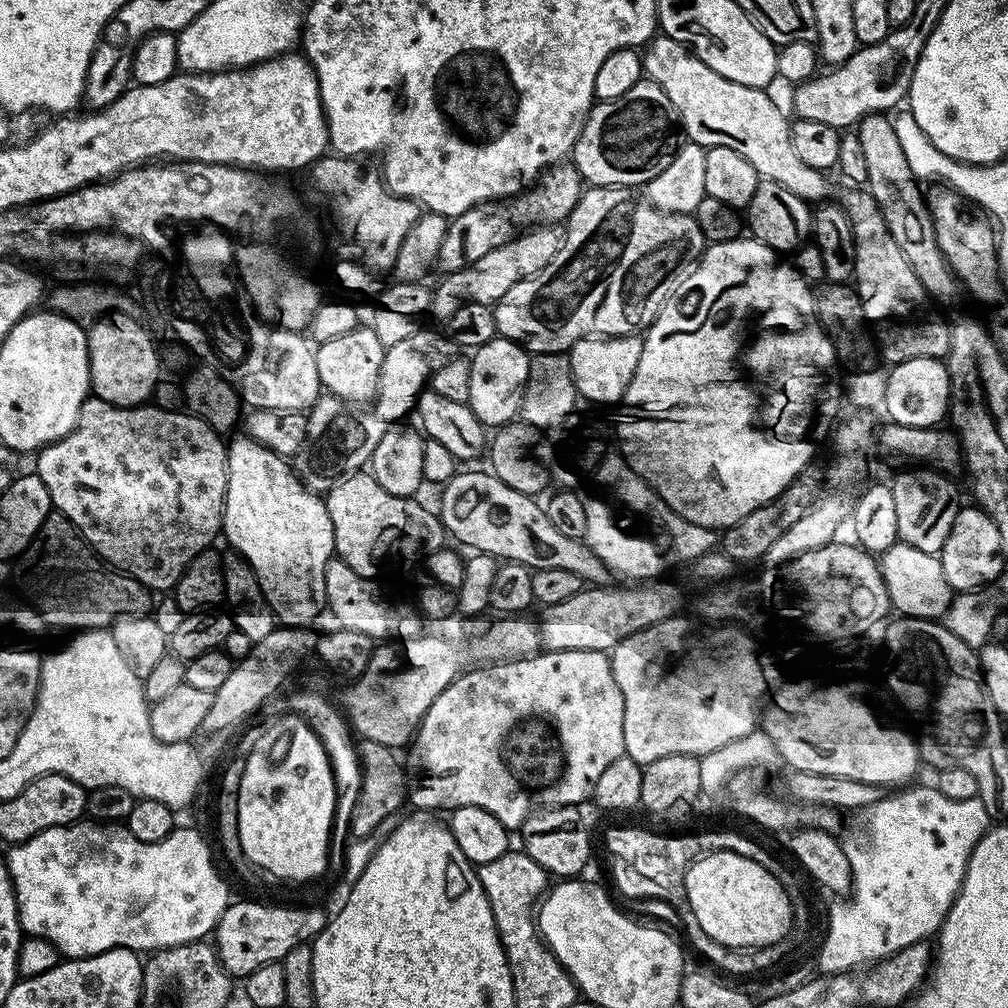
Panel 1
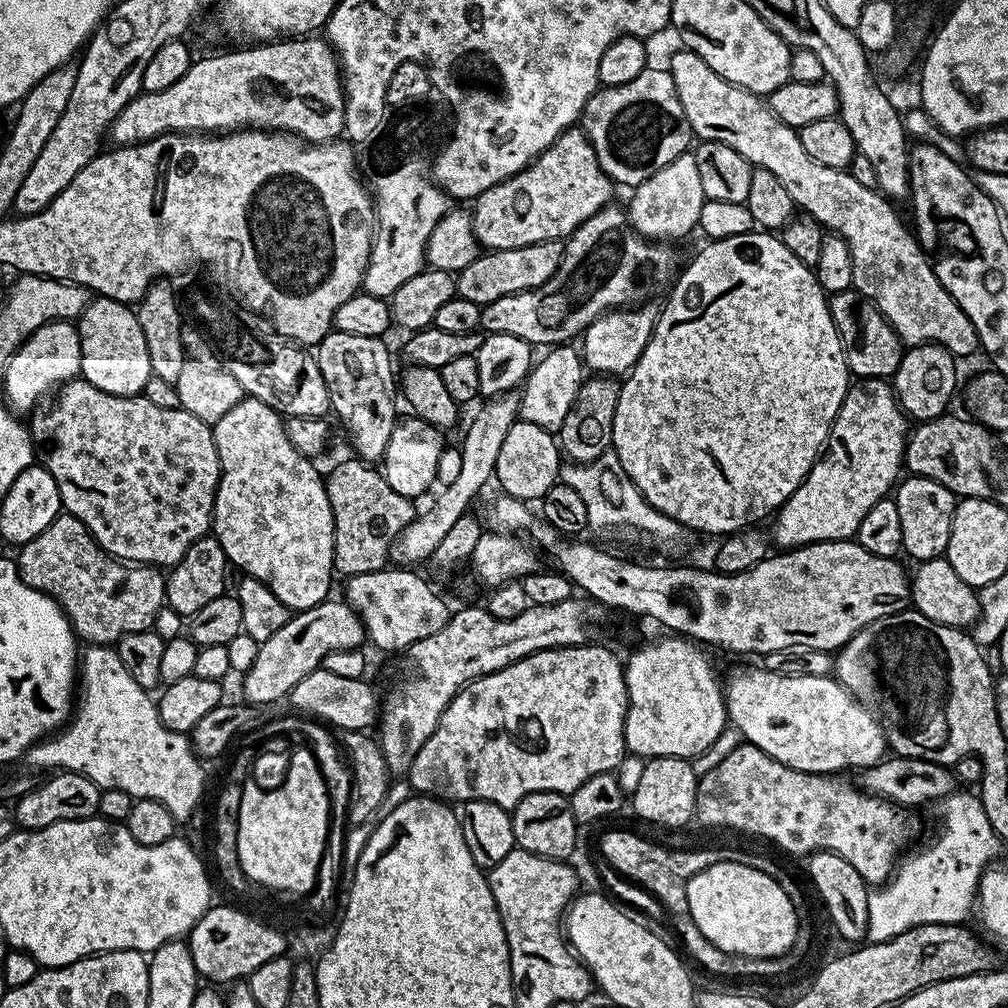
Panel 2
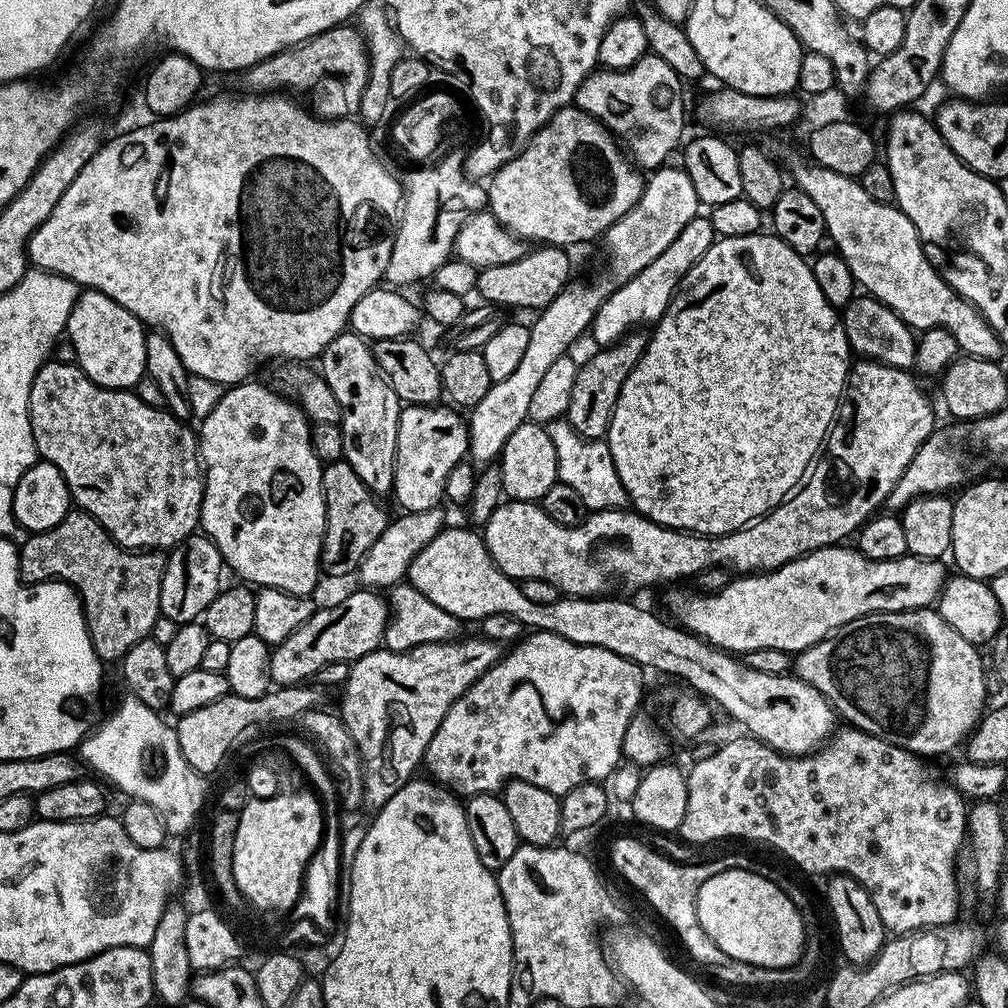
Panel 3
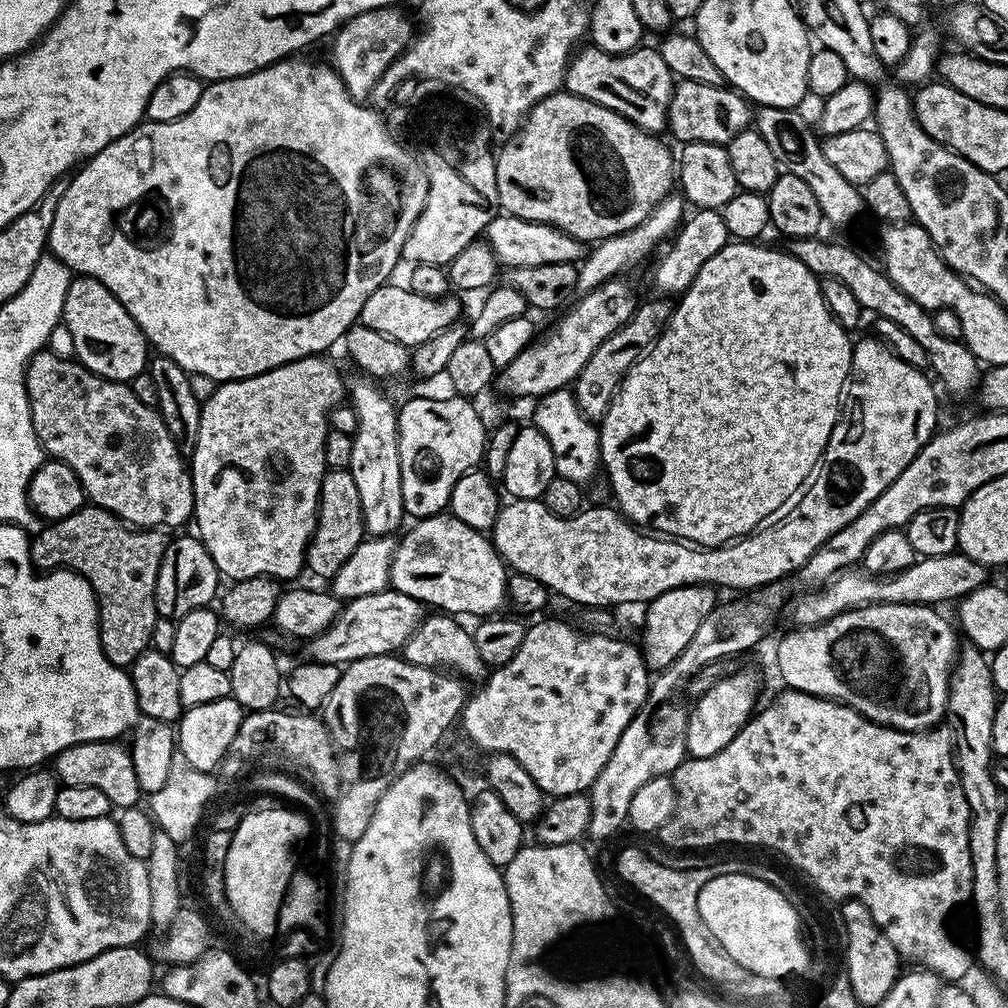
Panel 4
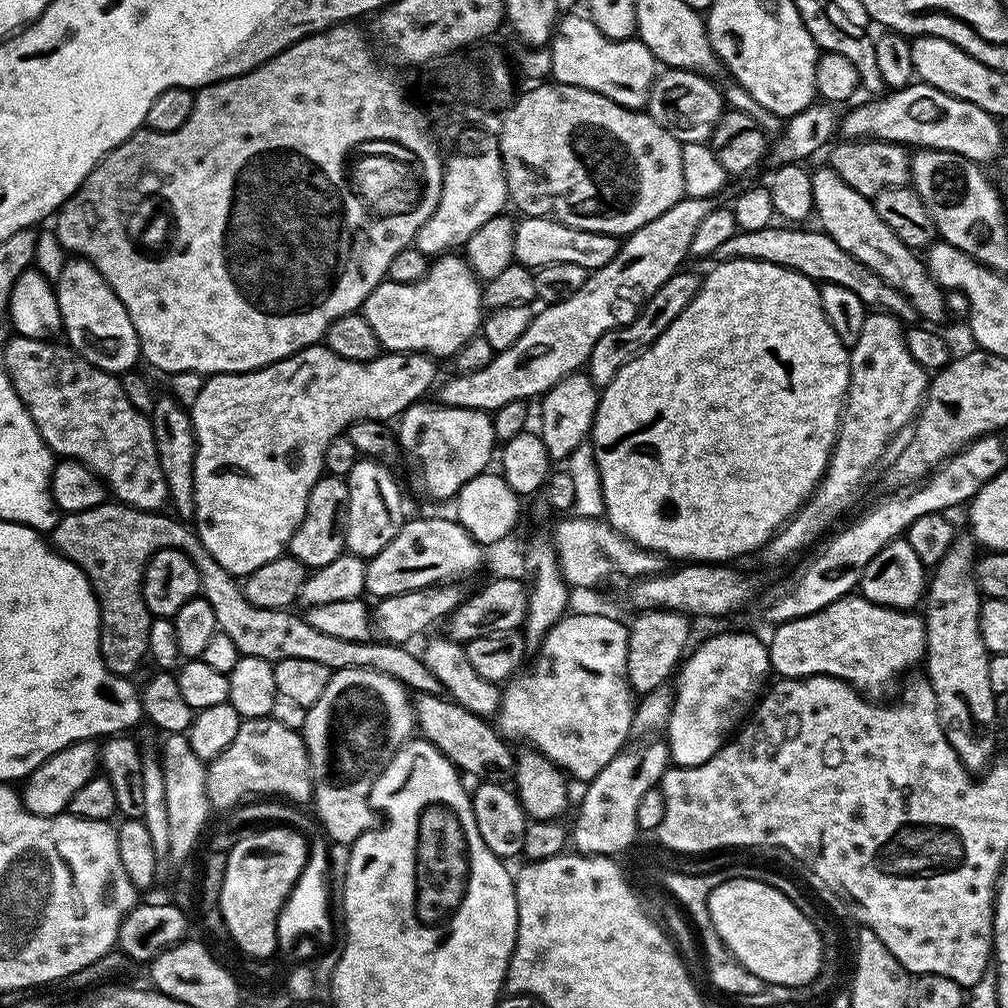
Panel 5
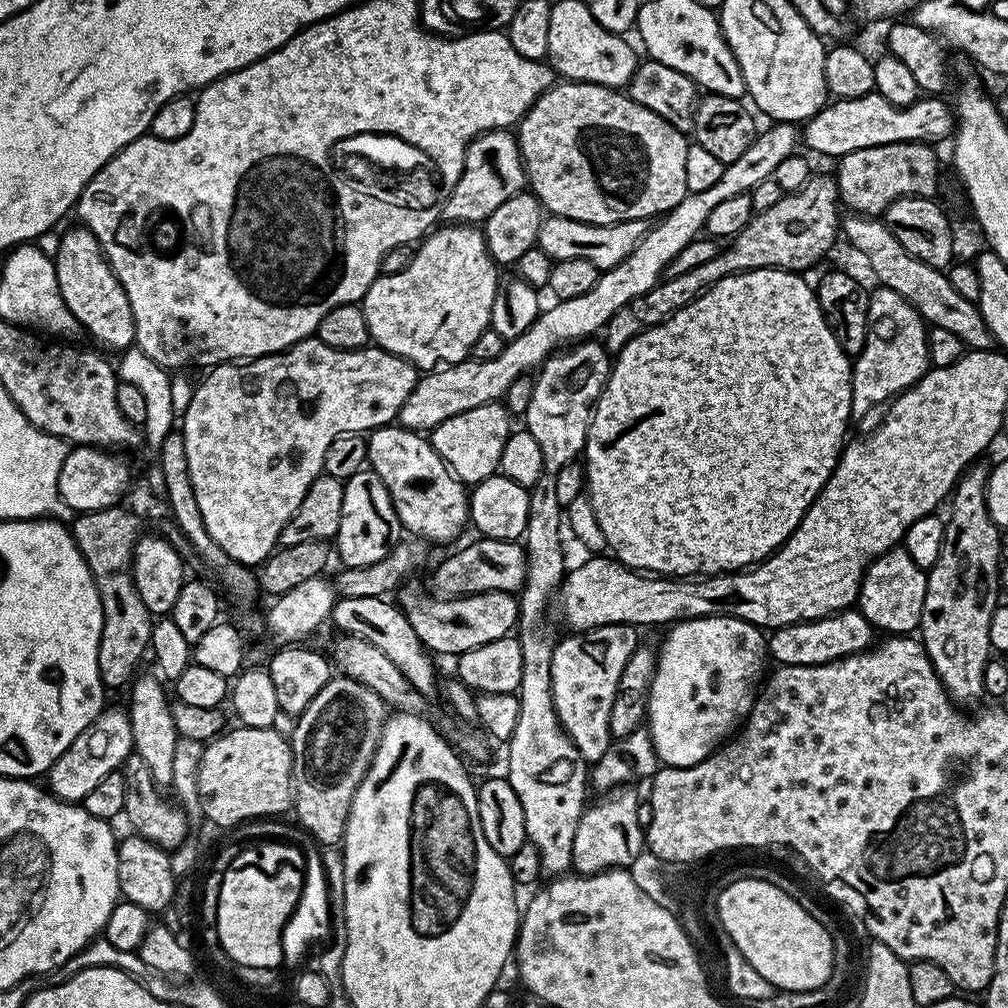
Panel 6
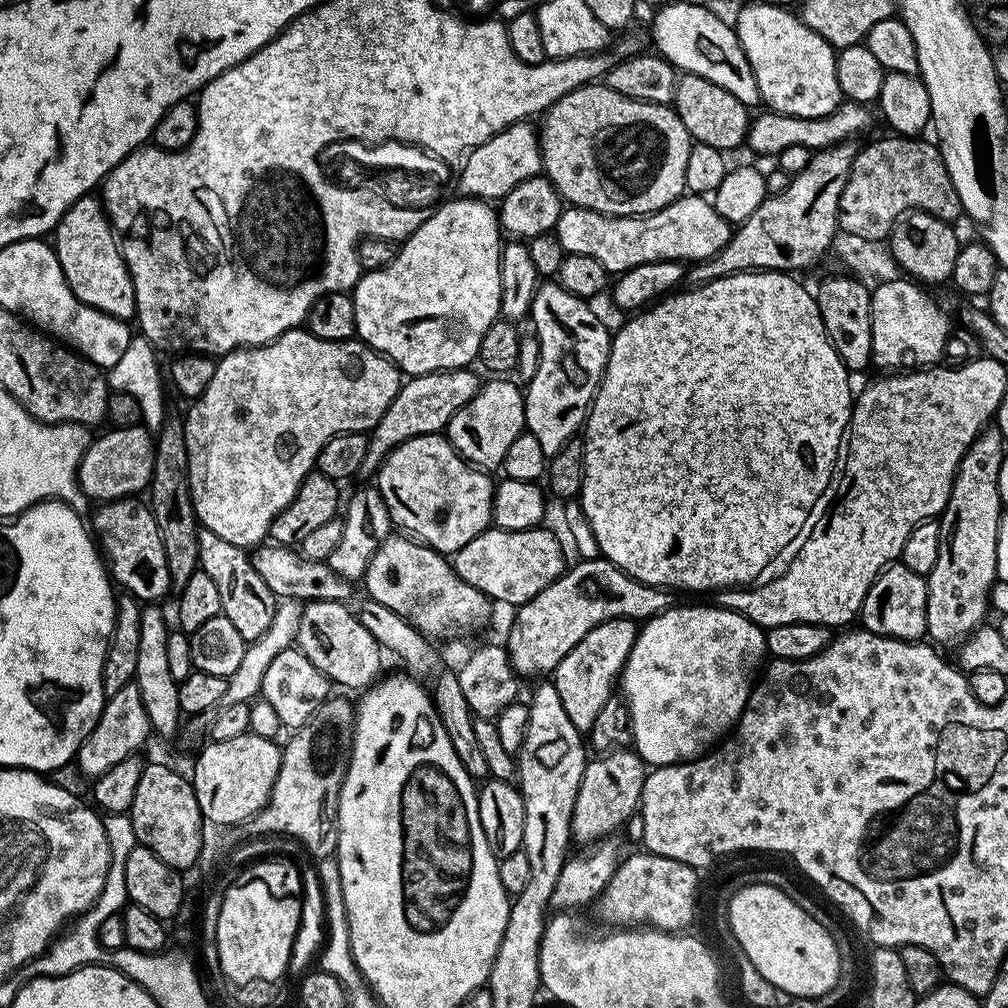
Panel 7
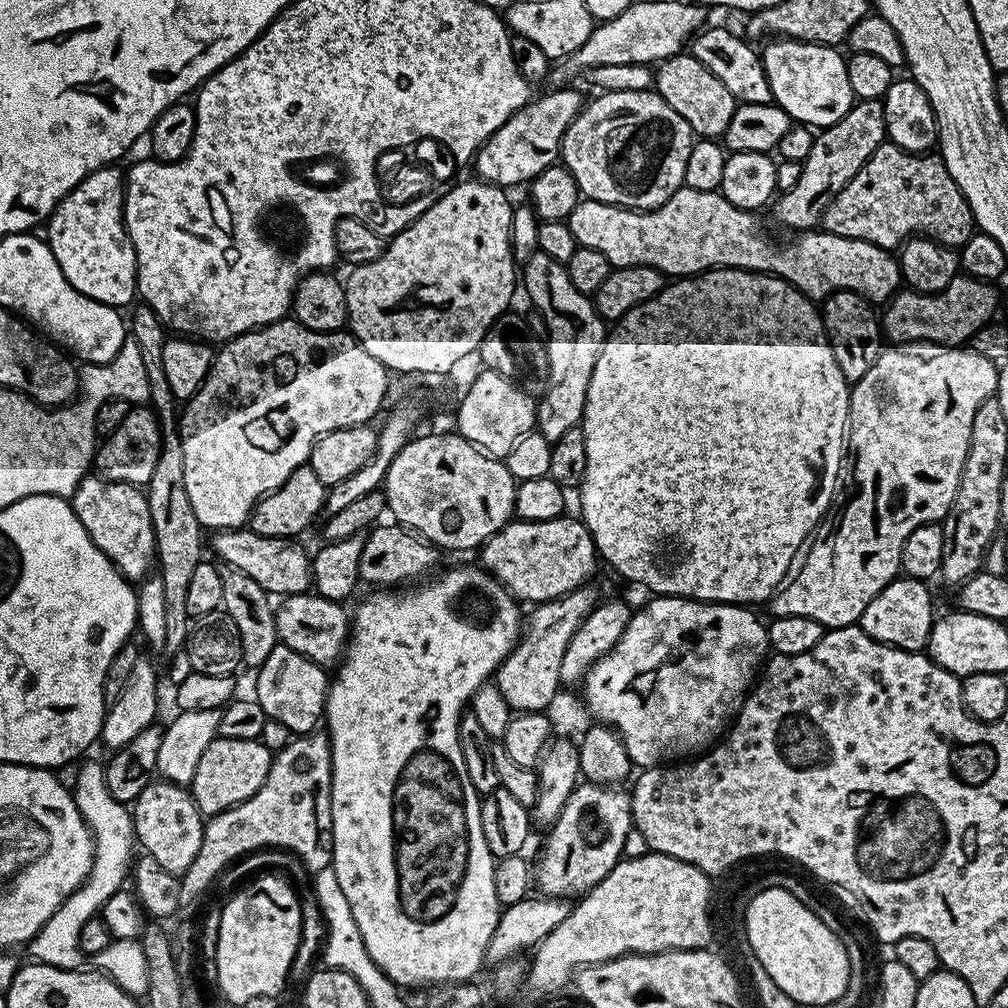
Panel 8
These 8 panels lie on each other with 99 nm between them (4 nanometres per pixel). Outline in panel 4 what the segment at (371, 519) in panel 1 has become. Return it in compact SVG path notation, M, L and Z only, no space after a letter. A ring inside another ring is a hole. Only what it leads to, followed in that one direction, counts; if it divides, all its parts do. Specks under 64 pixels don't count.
M347 468L325 471L320 483L320 504L316 508L316 528L304 555L307 571L325 578L334 577L365 539L362 502L358 502L358 486L354 486L352 473Z

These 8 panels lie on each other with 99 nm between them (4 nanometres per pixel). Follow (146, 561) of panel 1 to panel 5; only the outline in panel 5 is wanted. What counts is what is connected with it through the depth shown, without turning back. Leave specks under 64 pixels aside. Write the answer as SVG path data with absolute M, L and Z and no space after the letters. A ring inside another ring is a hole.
M13 335L12 341L4 348L4 360L2 360L3 368L8 371L10 382L14 386L14 390L18 394L18 398L24 403L24 409L30 414L30 418L34 422L34 426L40 431L42 437L48 447L52 449L57 457L65 460L77 460L86 465L94 475L100 477L104 481L107 491L112 492L117 501L122 504L128 504L131 508L140 508L143 512L155 512L163 509L169 503L168 490L166 484L166 475L162 472L162 465L158 458L158 446L154 438L154 430L152 429L152 421L145 413L137 410L130 402L130 398L126 398L126 390L122 390L119 379L111 372L103 372L98 366L94 366L90 362L86 362L80 355L72 351L67 343L53 342L52 340L35 340L29 336Z

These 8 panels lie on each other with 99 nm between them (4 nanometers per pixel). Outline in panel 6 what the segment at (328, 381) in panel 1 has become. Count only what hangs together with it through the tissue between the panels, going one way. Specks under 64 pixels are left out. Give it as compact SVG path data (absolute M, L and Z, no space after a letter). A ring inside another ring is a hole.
M361 470L344 481L342 522L334 538L334 552L335 555L336 552L340 555L339 563L343 567L357 568L382 562L382 558L386 558L386 554L390 554L392 549L401 543L400 532L402 533L402 525L382 478Z

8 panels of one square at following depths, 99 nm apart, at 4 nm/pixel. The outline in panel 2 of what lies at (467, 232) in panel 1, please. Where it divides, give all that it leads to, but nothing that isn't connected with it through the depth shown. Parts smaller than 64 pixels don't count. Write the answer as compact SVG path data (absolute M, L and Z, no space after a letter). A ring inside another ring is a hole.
M579 127L568 128L527 168L501 184L490 186L490 190L476 197L471 209L476 243L484 250L514 250L518 246L530 246L547 240L564 240L572 235L575 228L582 226L586 218L613 203L612 188L614 182L602 170L588 135Z

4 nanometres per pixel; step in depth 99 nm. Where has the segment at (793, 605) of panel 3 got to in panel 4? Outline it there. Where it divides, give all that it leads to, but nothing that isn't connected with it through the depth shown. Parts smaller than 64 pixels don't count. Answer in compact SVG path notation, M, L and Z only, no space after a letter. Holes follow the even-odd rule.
M957 550L941 556L926 556L917 559L906 570L889 576L873 576L860 570L840 573L835 580L829 580L823 588L804 594L796 604L796 624L811 626L821 624L848 608L861 608L867 604L926 604L940 606L943 600L959 602L966 594L989 583L989 569L983 564Z

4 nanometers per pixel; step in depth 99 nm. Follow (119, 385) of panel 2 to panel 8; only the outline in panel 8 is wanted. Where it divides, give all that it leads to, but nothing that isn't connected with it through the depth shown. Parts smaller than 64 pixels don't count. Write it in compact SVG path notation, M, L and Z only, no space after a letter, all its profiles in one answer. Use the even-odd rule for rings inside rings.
M116 166L99 168L97 172L90 173L70 194L66 194L66 198L62 198L62 202L52 211L51 216L46 221L46 229L48 228L46 243L48 249L54 254L54 258L62 270L62 274L68 279L70 286L74 286L74 290L86 294L86 298L94 298L99 304L111 304L113 308L120 310L123 309L123 304L128 304L132 299L134 301L137 299L138 289L136 286L136 255L134 254L134 246L130 242L130 234L124 225L124 189L126 187L126 176L123 171L119 172L118 169L119 167Z

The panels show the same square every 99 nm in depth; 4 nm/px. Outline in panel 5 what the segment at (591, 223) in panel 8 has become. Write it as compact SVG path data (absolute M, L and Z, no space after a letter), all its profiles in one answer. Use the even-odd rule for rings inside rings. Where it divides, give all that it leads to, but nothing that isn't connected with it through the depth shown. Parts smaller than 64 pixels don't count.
M524 216L516 225L515 263L524 264L535 270L547 264L574 262L574 266L595 270L606 266L606 262L613 260L620 246L621 241L610 234L578 230L566 226L560 220L553 220L546 216Z

